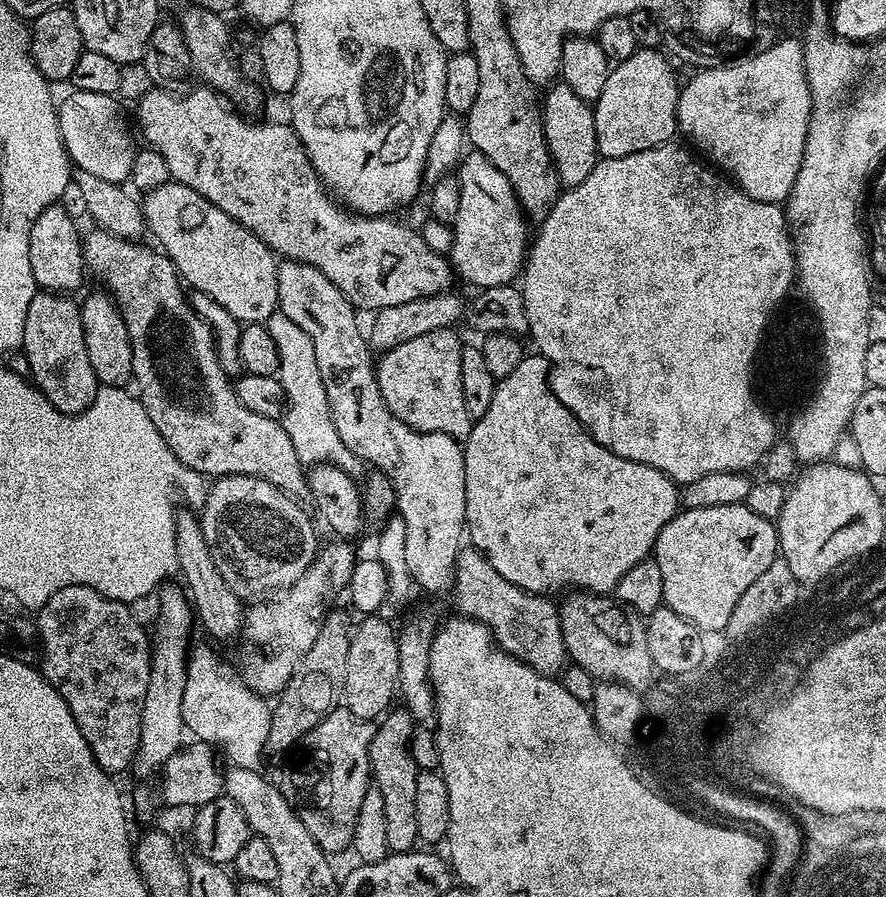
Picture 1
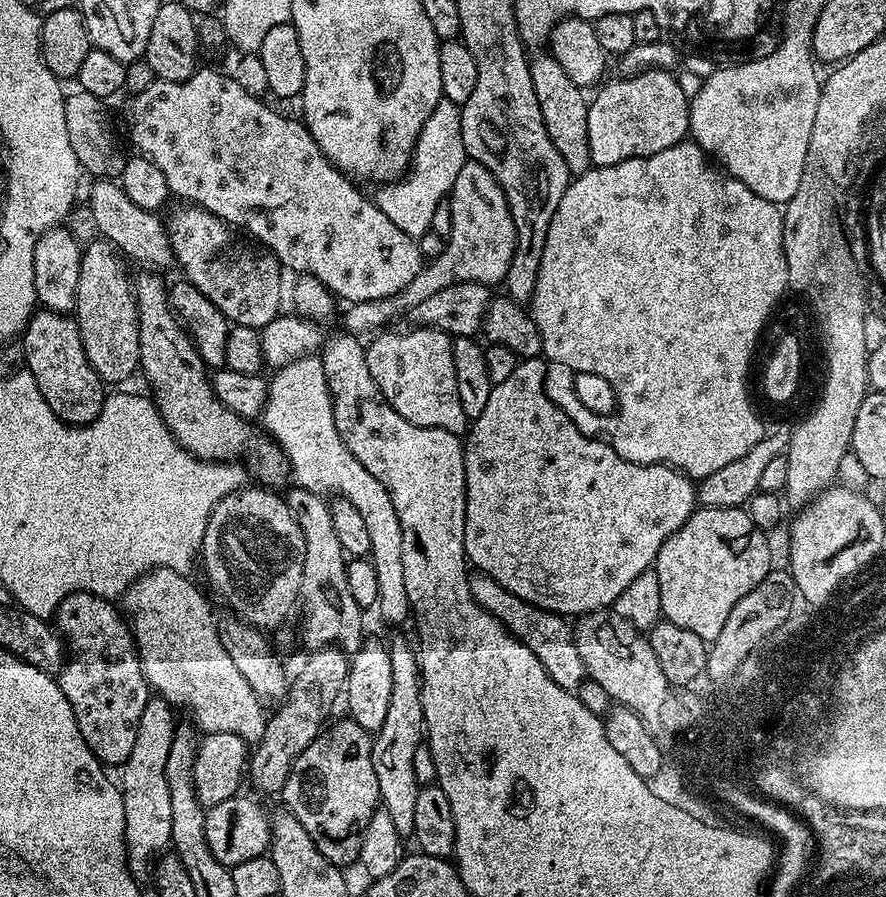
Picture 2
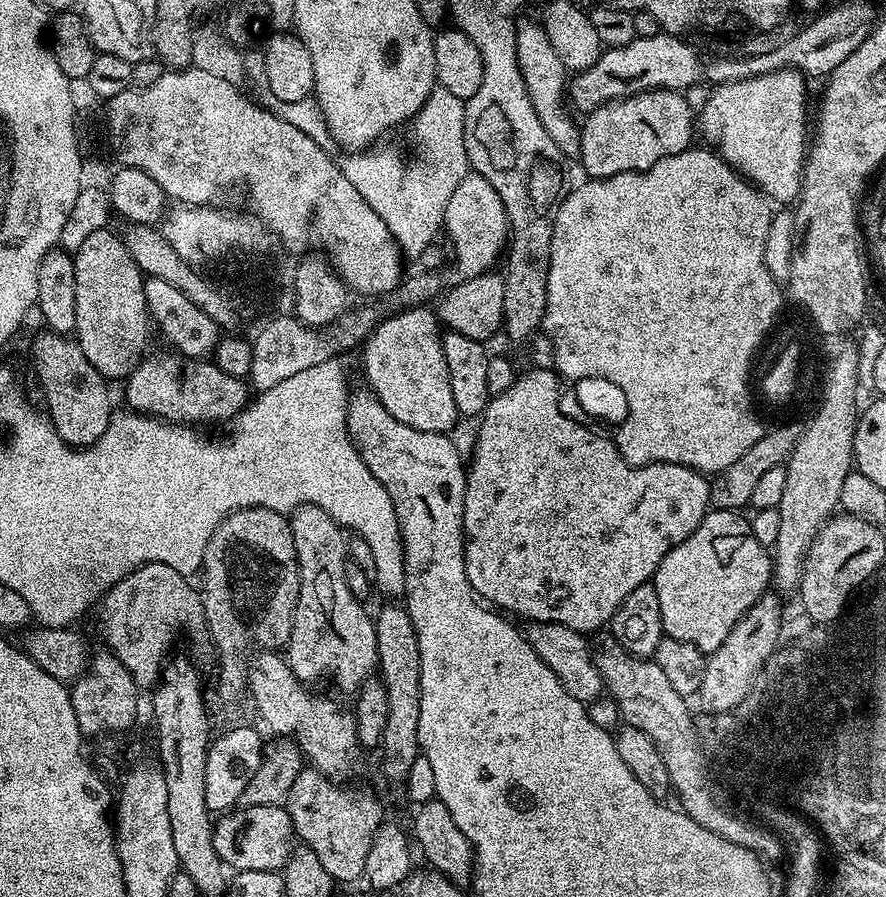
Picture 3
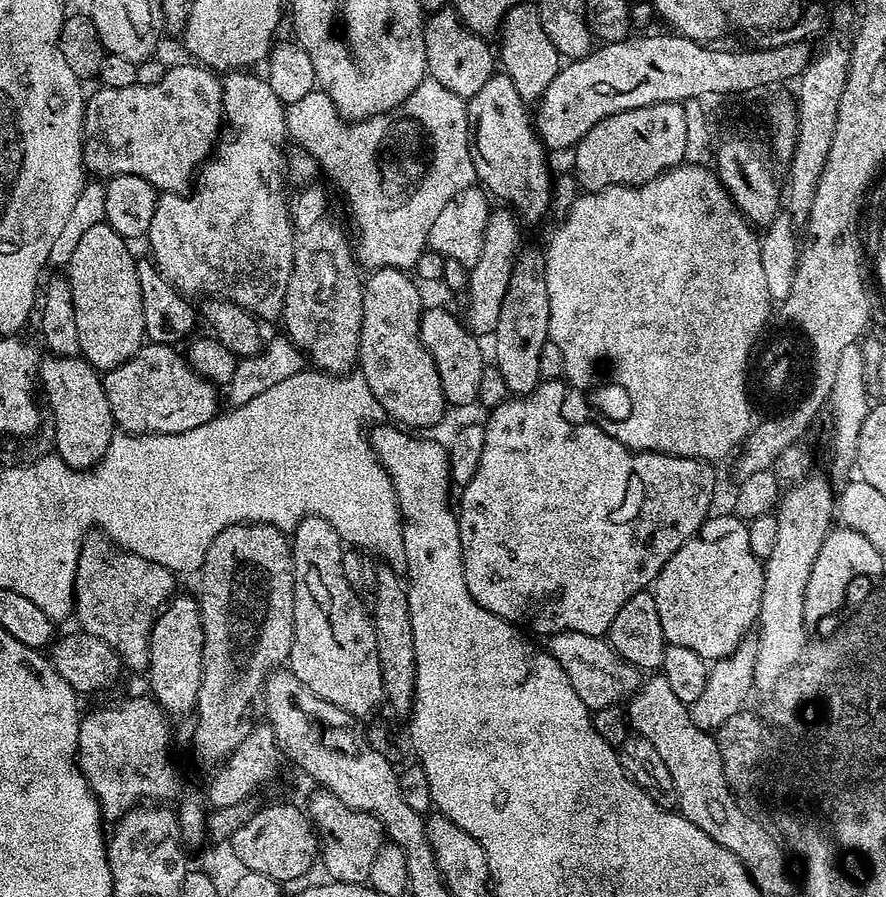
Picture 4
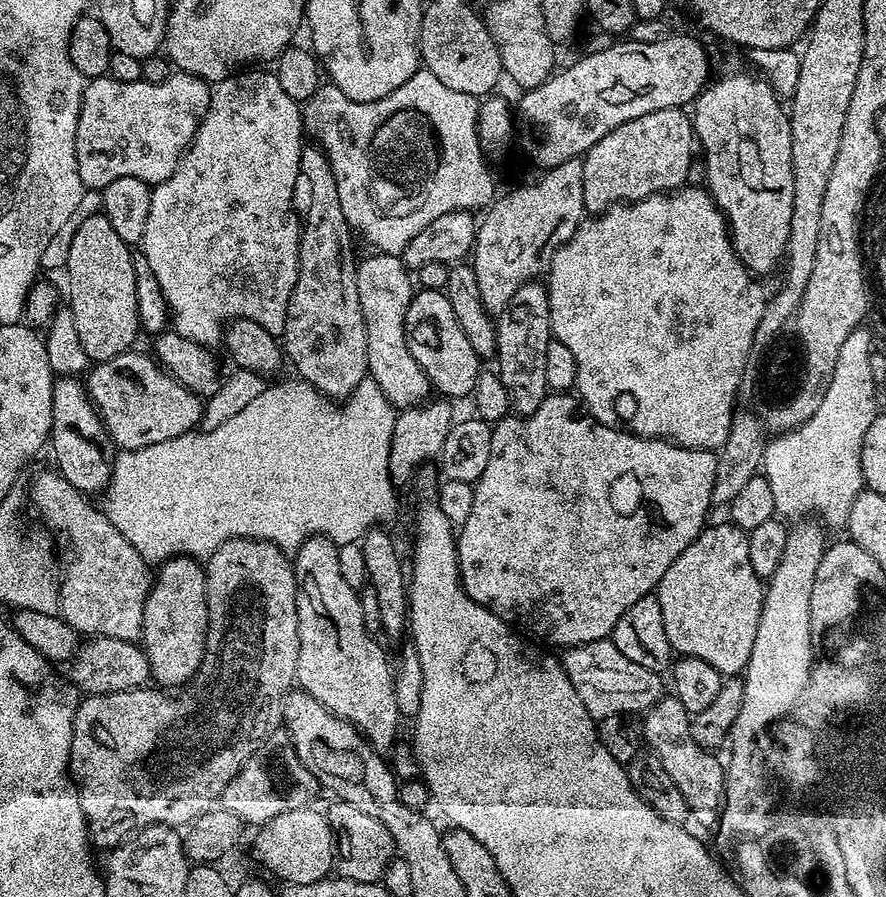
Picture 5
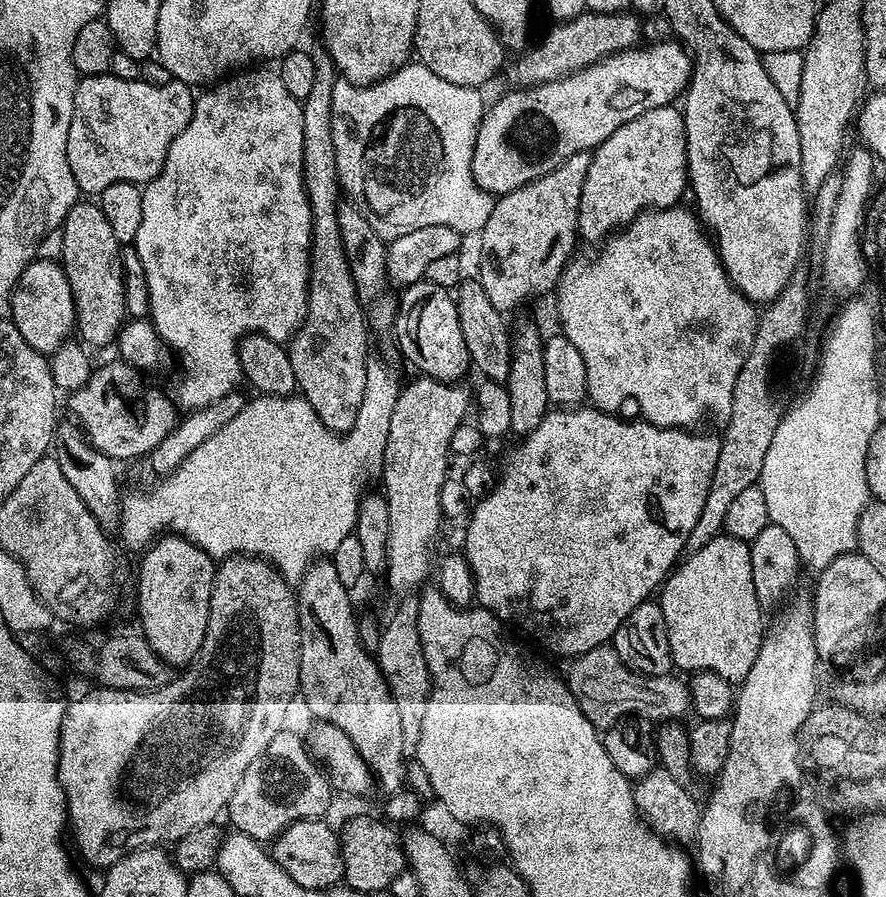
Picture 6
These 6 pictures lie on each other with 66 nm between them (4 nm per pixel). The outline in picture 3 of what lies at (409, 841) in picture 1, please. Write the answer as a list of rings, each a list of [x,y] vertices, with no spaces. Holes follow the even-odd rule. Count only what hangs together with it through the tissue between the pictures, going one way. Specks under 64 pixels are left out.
[[[388,602],[380,613],[375,613],[376,662],[378,679],[386,690],[386,702],[390,702],[390,714],[386,714],[384,731],[384,776],[388,780],[403,782],[408,777],[414,758],[421,755],[418,742],[418,706],[422,698],[422,662],[418,654],[418,634],[414,634],[414,622],[410,622],[407,607],[400,602]]]

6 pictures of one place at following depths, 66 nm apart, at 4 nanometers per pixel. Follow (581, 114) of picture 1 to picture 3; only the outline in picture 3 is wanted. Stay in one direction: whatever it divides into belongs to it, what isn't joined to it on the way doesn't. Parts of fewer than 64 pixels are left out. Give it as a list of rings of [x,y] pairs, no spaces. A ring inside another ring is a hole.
[[[517,19],[516,22],[516,53],[522,82],[526,82],[526,94],[530,94],[530,106],[534,106],[534,114],[538,114],[542,127],[550,138],[554,138],[554,146],[558,146],[560,153],[566,158],[579,157],[581,125],[572,121],[573,113],[566,107],[566,89],[570,80],[564,63],[562,58],[558,58],[554,46],[550,46],[543,23],[539,19],[524,19]]]

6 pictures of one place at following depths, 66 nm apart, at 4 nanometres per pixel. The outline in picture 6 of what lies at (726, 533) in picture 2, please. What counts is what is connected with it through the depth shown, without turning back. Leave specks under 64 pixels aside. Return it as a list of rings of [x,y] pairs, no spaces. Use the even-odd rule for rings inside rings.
[[[721,534],[706,542],[698,554],[685,557],[668,574],[659,589],[658,603],[666,617],[670,654],[677,669],[687,674],[713,672],[729,682],[742,681],[750,674],[766,635],[766,612],[754,594],[745,541]]]

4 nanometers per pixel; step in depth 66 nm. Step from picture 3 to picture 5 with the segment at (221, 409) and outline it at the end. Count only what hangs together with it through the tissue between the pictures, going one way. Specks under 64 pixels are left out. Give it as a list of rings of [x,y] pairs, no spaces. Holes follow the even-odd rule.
[[[129,350],[118,354],[108,361],[97,363],[87,373],[86,387],[96,413],[102,418],[109,438],[113,445],[120,450],[138,450],[142,446],[154,446],[158,442],[170,442],[170,438],[178,438],[193,431],[201,423],[204,404],[186,386],[182,386],[164,368],[161,368],[155,355]]]

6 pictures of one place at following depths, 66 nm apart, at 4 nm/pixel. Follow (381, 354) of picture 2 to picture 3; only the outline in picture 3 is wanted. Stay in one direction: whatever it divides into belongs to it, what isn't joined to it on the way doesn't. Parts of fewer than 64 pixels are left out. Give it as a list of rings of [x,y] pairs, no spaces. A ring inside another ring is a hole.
[[[405,307],[380,320],[362,344],[364,376],[367,387],[398,422],[406,422],[414,430],[448,434],[458,421],[458,413],[450,391],[446,354],[442,354],[442,328],[437,313],[430,309]]]

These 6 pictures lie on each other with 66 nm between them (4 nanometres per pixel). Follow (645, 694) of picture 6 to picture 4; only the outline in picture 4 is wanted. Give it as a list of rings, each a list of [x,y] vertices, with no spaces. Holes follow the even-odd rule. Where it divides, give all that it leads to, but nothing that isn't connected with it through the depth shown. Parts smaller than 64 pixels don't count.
[[[555,632],[547,637],[546,650],[556,659],[558,666],[566,670],[570,686],[574,686],[578,698],[582,698],[584,705],[592,712],[627,701],[641,687],[641,673],[633,664],[627,664],[607,639],[577,632]]]

